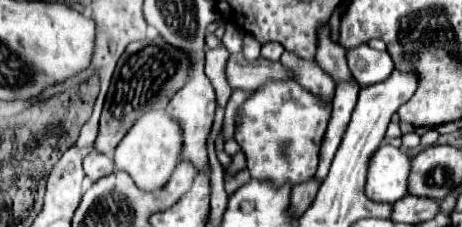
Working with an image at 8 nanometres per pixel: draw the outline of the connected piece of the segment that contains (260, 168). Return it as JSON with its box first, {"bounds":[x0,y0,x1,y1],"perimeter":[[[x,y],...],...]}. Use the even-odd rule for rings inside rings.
{"bounds":[235,80,329,188],"perimeter":[[[267,80],[259,90],[255,90],[255,92],[239,106],[239,118],[241,118],[241,122],[237,124],[237,130],[235,130],[235,140],[241,142],[241,148],[243,148],[245,156],[247,156],[247,166],[251,168],[251,176],[257,178],[257,180],[269,180],[271,184],[275,184],[275,186],[279,186],[279,188],[281,188],[283,184],[287,184],[287,182],[289,182],[291,186],[297,186],[297,184],[301,184],[301,182],[311,180],[311,178],[315,176],[315,172],[317,172],[319,148],[321,148],[323,136],[325,136],[325,130],[327,130],[327,122],[329,122],[327,110],[329,110],[329,106],[327,106],[325,102],[319,102],[319,98],[315,98],[313,94],[309,94],[307,90],[303,90],[295,80]]]}

